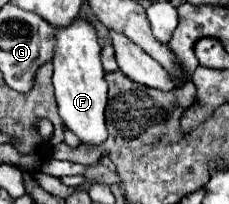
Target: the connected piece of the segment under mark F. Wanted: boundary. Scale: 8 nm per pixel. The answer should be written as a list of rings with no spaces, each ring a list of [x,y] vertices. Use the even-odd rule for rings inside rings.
[[[74,19],[66,29],[56,29],[56,49],[54,49],[54,91],[58,101],[58,113],[64,125],[78,135],[82,145],[98,147],[108,137],[106,129],[106,81],[100,63],[100,43],[94,27],[88,21]]]

